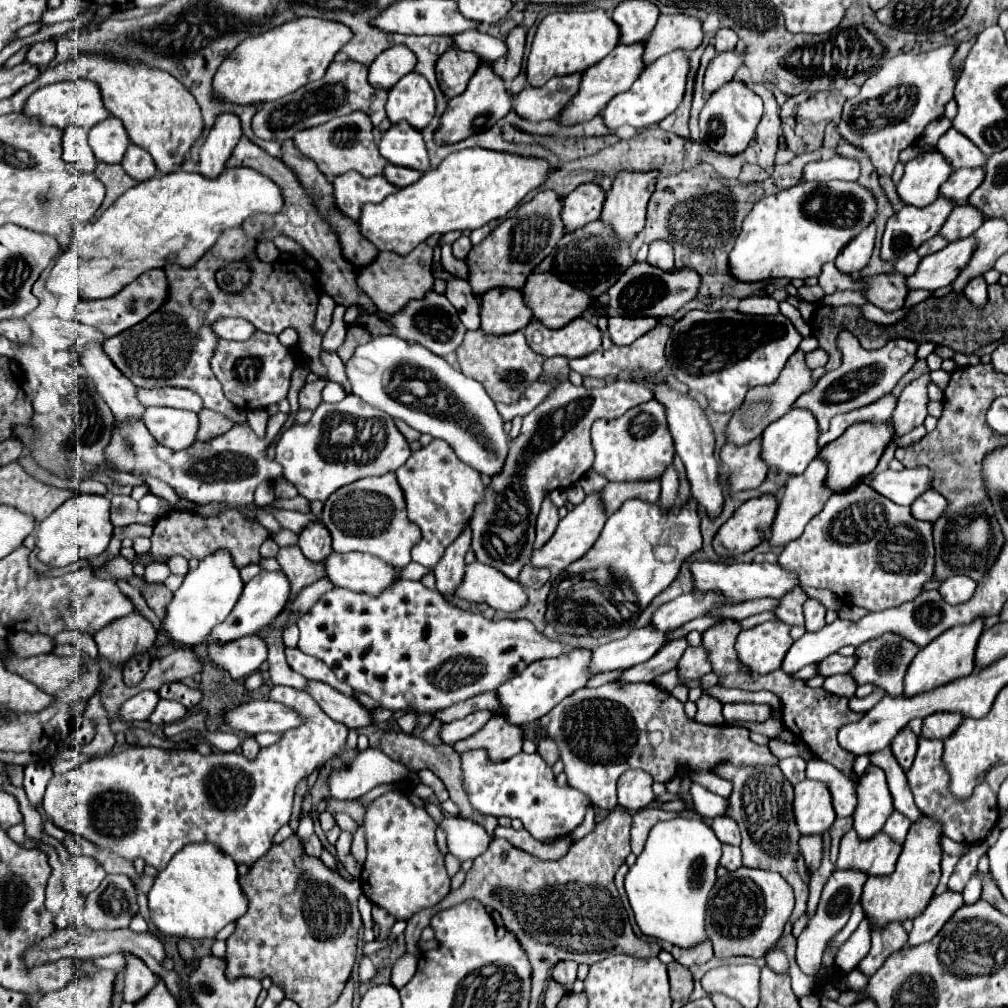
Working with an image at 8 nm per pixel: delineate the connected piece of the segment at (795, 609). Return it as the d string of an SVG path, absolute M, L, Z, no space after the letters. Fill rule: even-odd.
M795 588L791 590L789 594L785 594L781 598L781 604L779 608L775 610L777 618L789 626L799 626L799 628L805 628L805 622L803 622L803 602L805 602L805 592L801 588Z

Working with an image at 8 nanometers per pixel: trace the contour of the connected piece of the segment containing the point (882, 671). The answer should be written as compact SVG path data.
M885 634L867 644L861 644L855 650L859 656L857 666L851 670L851 676L857 684L875 684L875 686L903 686L903 676L911 658L919 652L919 646L909 640Z

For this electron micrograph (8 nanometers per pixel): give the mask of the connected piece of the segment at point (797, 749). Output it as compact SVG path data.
M771 740L769 742L769 748L773 748L771 752L779 758L791 758L791 756L803 756L803 748L806 748L804 744L783 744L779 740Z

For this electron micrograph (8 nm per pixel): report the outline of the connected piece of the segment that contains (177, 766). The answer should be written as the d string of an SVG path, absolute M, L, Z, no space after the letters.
M273 686L269 700L281 702L295 710L301 718L301 726L283 732L279 742L261 748L253 760L237 752L215 752L211 756L203 756L195 748L165 750L131 746L119 754L91 758L69 772L53 774L43 798L43 808L61 830L83 836L99 848L113 850L127 860L143 858L145 864L157 870L165 870L169 860L183 846L195 842L215 844L237 864L253 866L255 860L265 856L273 846L273 836L277 830L289 822L295 786L335 758L347 766L351 760L355 760L355 756L359 756L359 748L347 748L349 728L323 714L319 704L307 692L297 692L297 688L287 686Z

